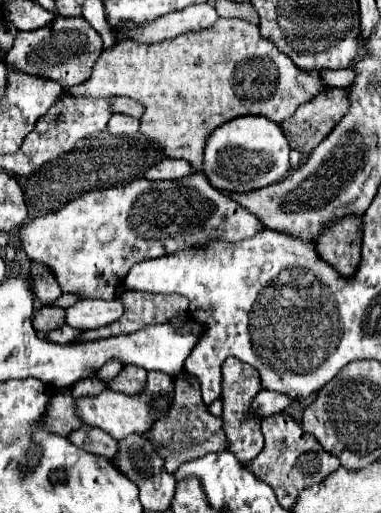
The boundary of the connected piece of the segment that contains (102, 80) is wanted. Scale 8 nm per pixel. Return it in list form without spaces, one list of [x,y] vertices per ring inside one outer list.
[[[217,19],[209,29],[199,29],[195,33],[183,33],[181,37],[167,39],[153,45],[139,45],[133,41],[117,41],[109,51],[105,49],[93,67],[89,81],[83,85],[69,87],[69,93],[85,97],[111,97],[127,95],[145,105],[145,115],[141,117],[141,133],[153,141],[153,147],[163,151],[167,157],[185,159],[195,169],[201,169],[205,141],[223,123],[243,117],[243,115],[263,115],[275,123],[289,119],[297,107],[305,105],[317,93],[329,87],[321,81],[321,69],[305,71],[297,69],[285,53],[281,53],[271,41],[261,37],[259,27],[241,19]]]

